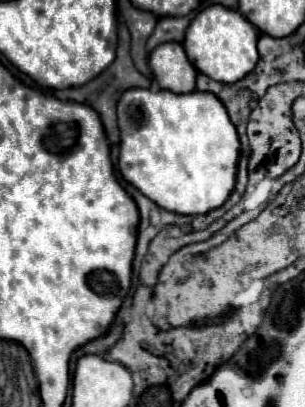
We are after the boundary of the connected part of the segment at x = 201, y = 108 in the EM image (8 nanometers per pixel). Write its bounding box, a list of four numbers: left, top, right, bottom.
[118,88,239,214]

